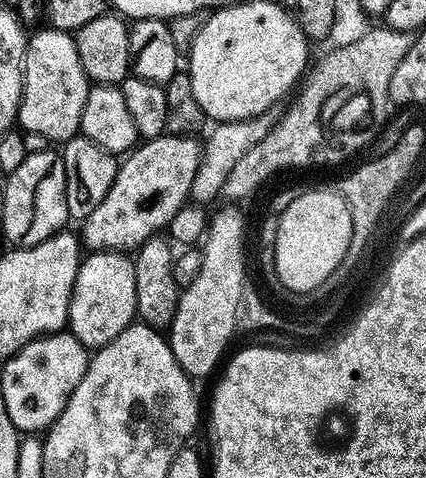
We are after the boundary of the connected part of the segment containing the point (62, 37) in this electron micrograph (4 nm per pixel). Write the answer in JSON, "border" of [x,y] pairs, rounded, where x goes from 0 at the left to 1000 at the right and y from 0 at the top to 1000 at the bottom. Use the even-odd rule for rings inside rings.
{"border":[[[103,54],[77,75],[73,69],[56,94],[56,178],[47,199],[45,266],[59,278],[77,276],[103,293],[134,297],[181,282],[209,182],[211,169],[188,136],[171,69],[120,54]]]}

